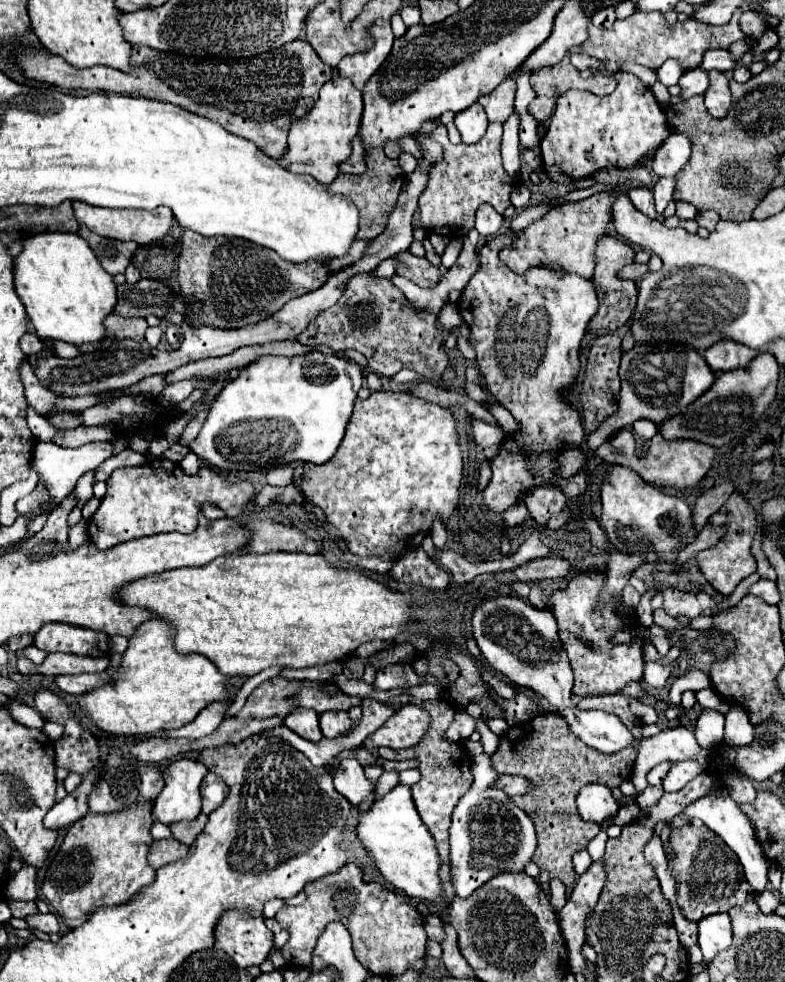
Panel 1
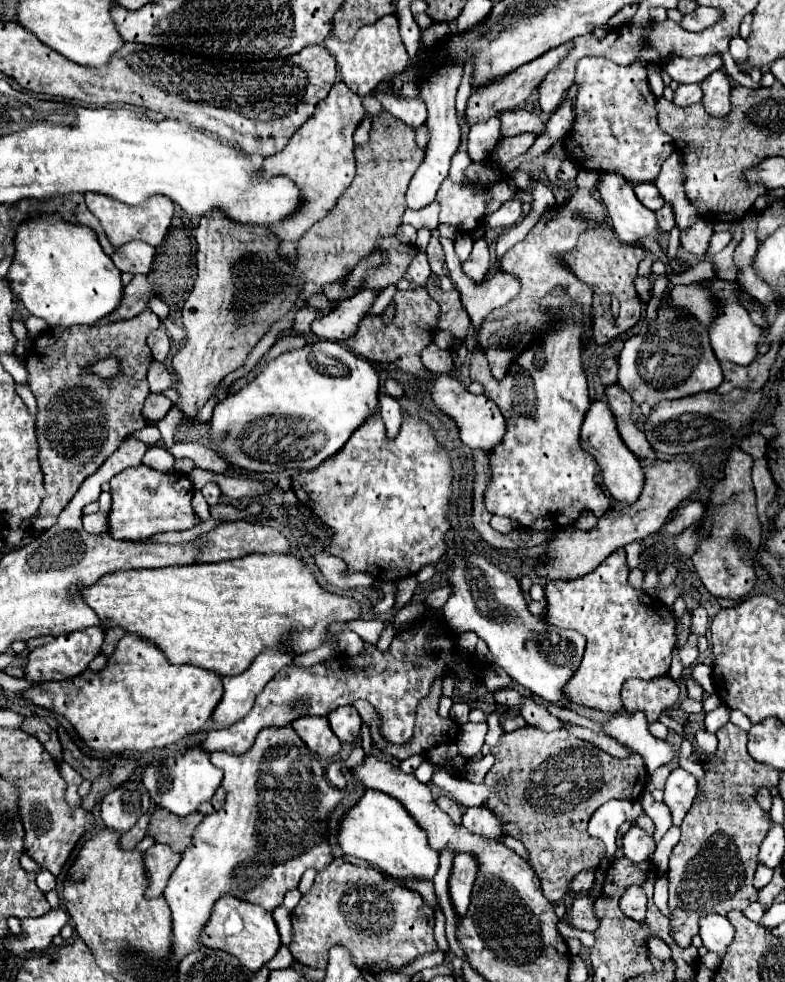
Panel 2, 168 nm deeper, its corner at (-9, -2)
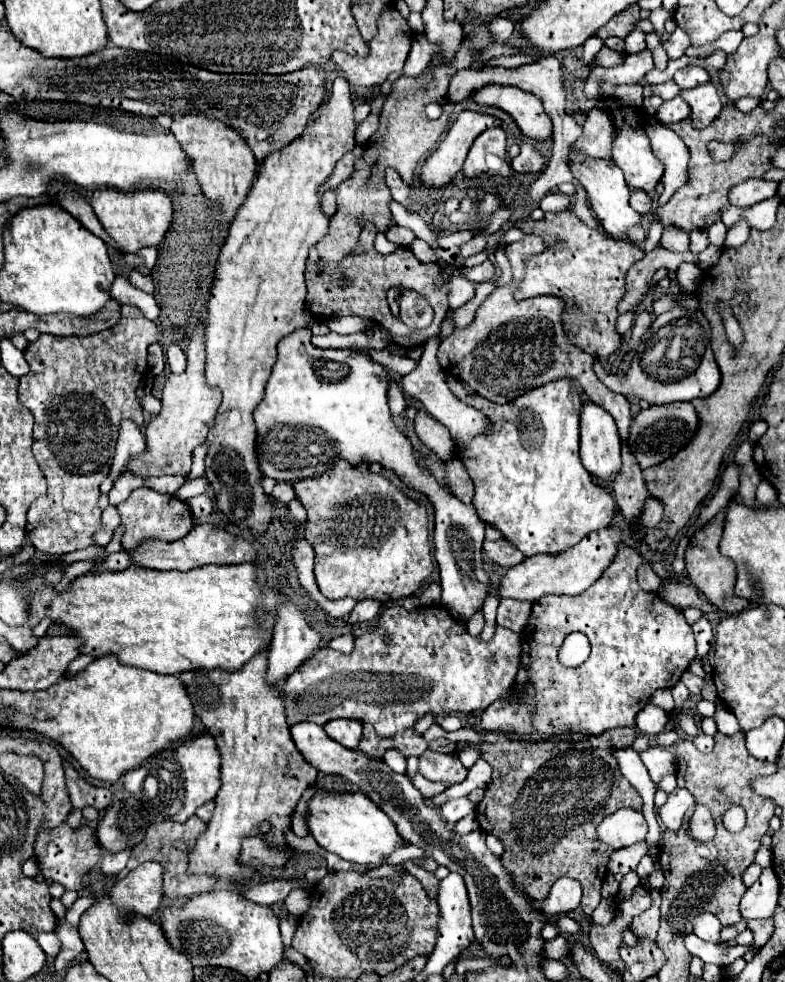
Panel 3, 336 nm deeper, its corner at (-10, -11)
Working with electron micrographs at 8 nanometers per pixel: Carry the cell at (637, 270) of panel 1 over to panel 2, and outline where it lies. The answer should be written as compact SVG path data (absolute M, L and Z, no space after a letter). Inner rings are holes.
M638 277L636 279L636 291L640 295L644 303L648 303L651 299L650 289L652 289L652 281L646 277Z

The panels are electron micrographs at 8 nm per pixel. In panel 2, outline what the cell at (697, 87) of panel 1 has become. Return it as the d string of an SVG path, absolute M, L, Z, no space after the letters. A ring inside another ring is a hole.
M692 83L692 85L680 85L676 91L674 91L674 105L678 107L686 107L686 105L694 105L702 101L702 89L700 85Z

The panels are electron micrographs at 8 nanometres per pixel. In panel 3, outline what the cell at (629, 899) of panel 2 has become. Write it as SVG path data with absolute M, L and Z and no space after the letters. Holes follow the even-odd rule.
M653 890L651 896L653 896L653 906L633 918L631 932L633 932L639 940L651 940L651 942L655 942L655 940L657 940L657 930L659 930L659 906L661 906L661 896L659 896L657 890Z

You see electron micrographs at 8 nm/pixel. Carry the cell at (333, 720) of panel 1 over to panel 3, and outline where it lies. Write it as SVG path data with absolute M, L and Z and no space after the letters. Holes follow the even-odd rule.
M331 720L323 728L335 742L345 748L357 748L361 740L361 722L357 720Z

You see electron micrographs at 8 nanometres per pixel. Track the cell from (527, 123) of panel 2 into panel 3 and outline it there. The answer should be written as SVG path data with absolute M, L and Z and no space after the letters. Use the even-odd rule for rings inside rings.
M531 140L521 142L519 148L521 148L521 152L519 152L517 158L513 158L511 166L517 172L541 172L543 170L543 162L547 162L545 152L537 150Z

